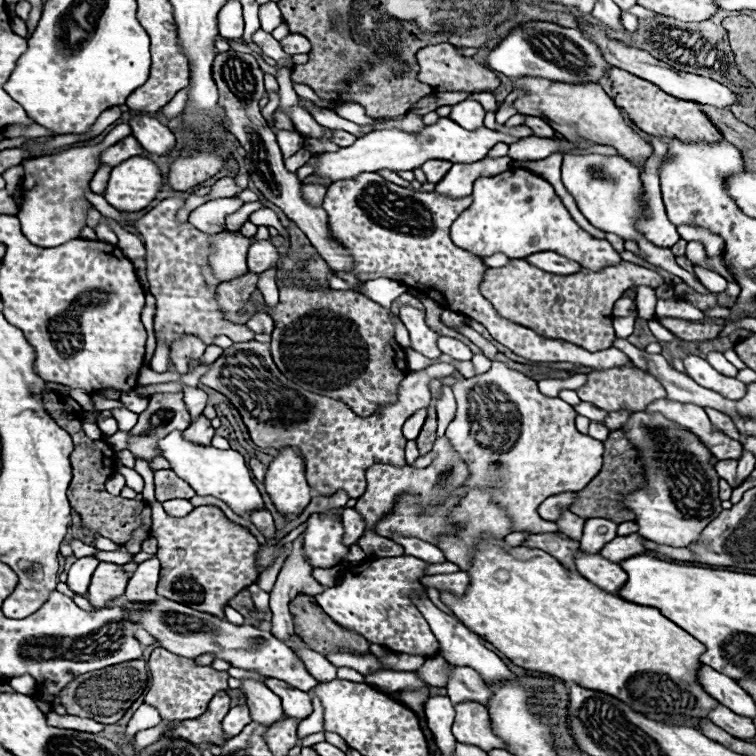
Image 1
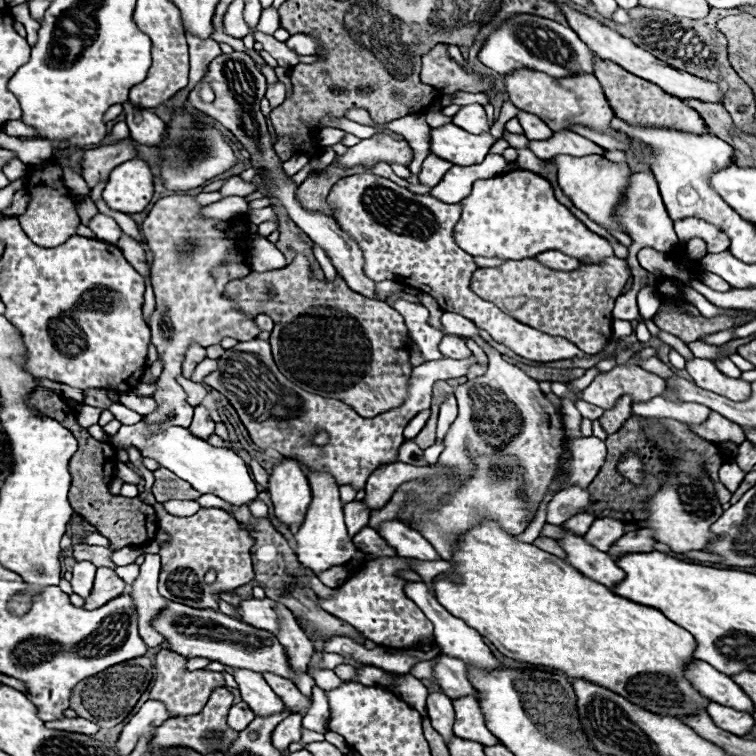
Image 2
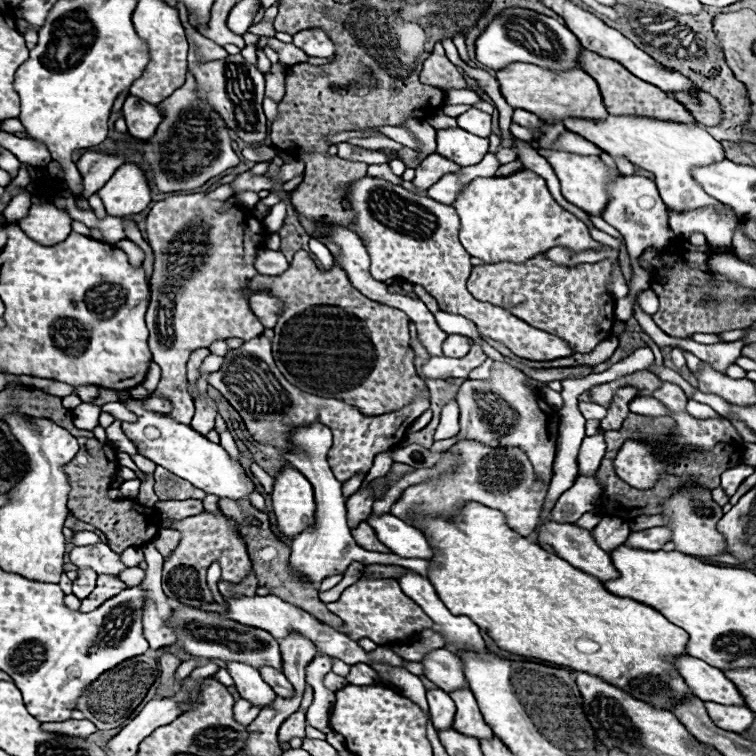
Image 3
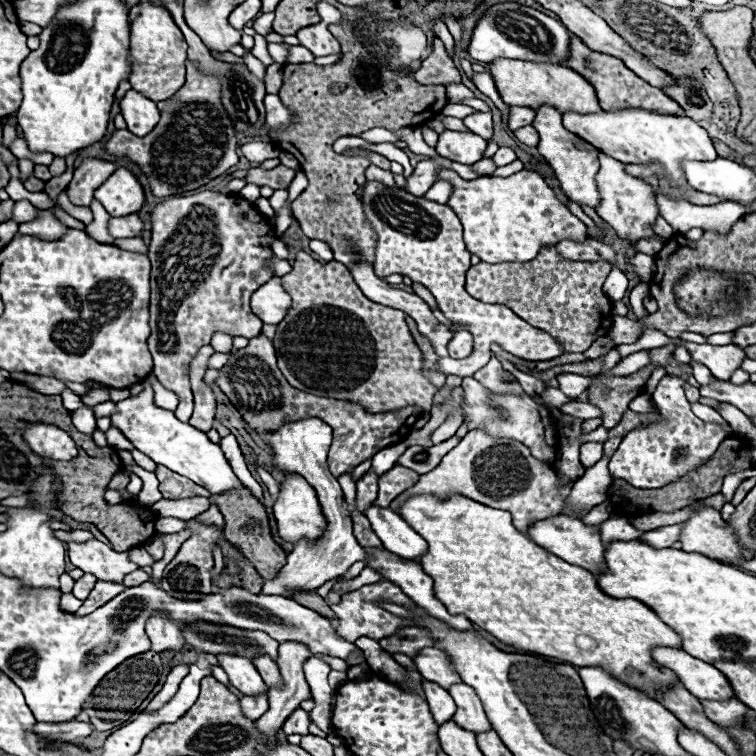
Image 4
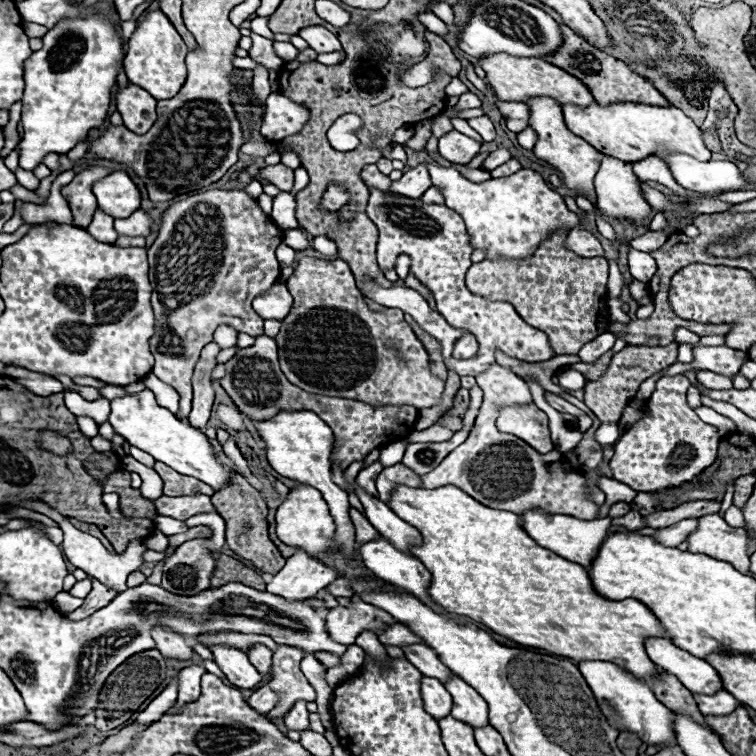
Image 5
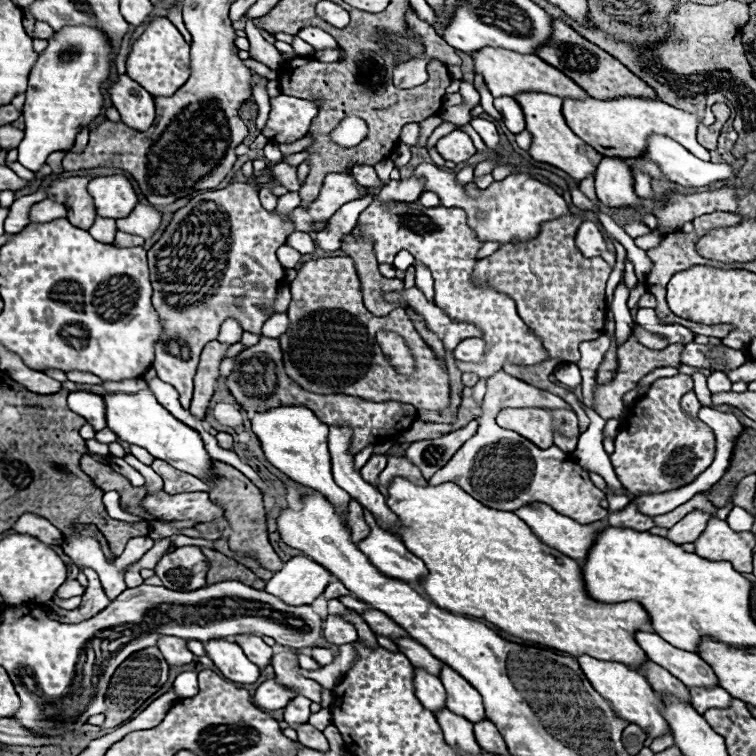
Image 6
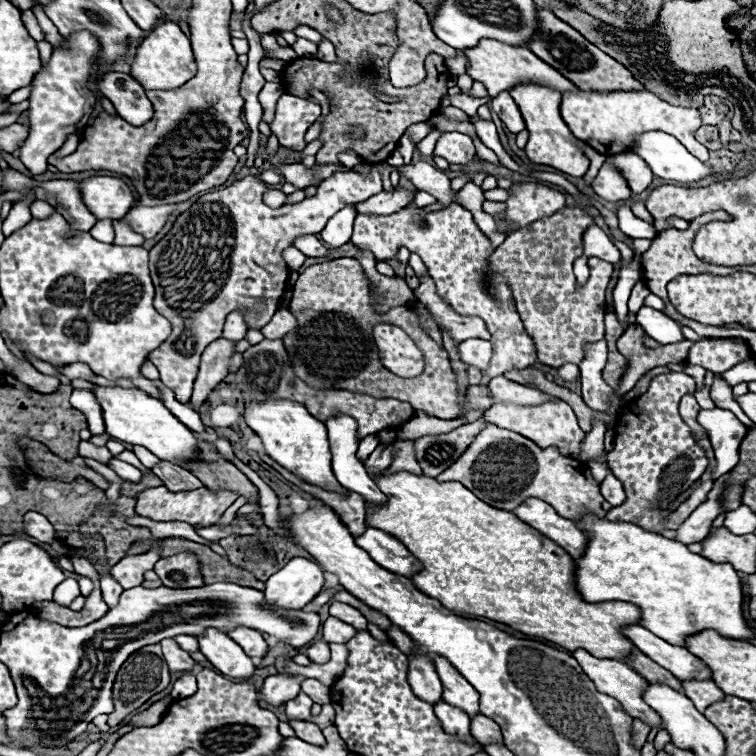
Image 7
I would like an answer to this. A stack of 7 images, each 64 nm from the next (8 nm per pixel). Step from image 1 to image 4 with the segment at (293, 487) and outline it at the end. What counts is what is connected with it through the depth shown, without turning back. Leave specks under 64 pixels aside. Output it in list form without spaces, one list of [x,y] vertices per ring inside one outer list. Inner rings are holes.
[[[286,474],[286,480],[282,482],[282,488],[280,488],[280,496],[274,504],[274,516],[278,522],[280,538],[286,542],[292,542],[292,544],[296,544],[300,540],[308,540],[312,544],[328,528],[324,514],[322,514],[322,506],[316,496],[316,490],[306,480],[300,480],[300,476],[296,476],[296,474]]]

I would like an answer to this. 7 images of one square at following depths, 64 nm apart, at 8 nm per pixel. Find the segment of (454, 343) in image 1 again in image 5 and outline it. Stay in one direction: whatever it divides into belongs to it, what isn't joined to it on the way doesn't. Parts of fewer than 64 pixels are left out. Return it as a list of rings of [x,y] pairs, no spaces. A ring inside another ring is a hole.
[[[468,334],[468,336],[462,336],[456,344],[454,344],[454,352],[452,352],[452,358],[462,358],[462,360],[466,360],[466,358],[474,358],[476,356],[476,352],[478,352],[478,340],[472,336],[472,334]]]

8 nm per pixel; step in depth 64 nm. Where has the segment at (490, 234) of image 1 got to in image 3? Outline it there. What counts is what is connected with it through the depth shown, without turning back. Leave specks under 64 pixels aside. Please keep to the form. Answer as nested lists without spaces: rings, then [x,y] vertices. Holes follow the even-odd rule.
[[[520,170],[506,178],[476,178],[466,184],[452,206],[460,216],[462,246],[470,256],[490,264],[522,264],[552,246],[568,246],[574,252],[600,246],[592,240],[588,226],[552,198],[546,180],[530,170]]]

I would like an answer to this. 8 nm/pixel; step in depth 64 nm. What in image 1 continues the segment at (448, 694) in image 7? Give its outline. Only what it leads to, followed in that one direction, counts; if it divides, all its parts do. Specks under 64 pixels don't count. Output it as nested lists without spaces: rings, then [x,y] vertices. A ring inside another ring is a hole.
[[[460,702],[456,708],[456,720],[452,732],[458,742],[472,744],[490,752],[492,748],[506,748],[506,744],[492,732],[486,706],[478,702]]]

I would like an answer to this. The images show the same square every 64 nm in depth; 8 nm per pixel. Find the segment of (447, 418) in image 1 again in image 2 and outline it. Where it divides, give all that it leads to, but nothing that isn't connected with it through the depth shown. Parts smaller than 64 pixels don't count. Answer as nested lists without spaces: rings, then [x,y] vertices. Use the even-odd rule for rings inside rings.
[[[450,394],[446,398],[446,402],[440,406],[440,418],[438,418],[438,440],[442,440],[446,434],[448,434],[448,428],[450,424],[456,420],[456,414],[458,414],[458,406],[456,406],[456,398],[454,394]]]

